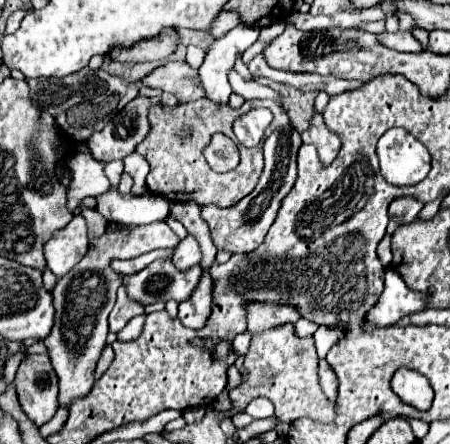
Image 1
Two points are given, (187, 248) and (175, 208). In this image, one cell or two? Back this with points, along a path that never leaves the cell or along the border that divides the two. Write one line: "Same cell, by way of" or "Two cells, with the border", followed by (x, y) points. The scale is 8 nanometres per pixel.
Two cells, with the border (189, 232), (197, 237), (198, 243), (201, 245), (202, 260), (200, 261), (200, 264)

